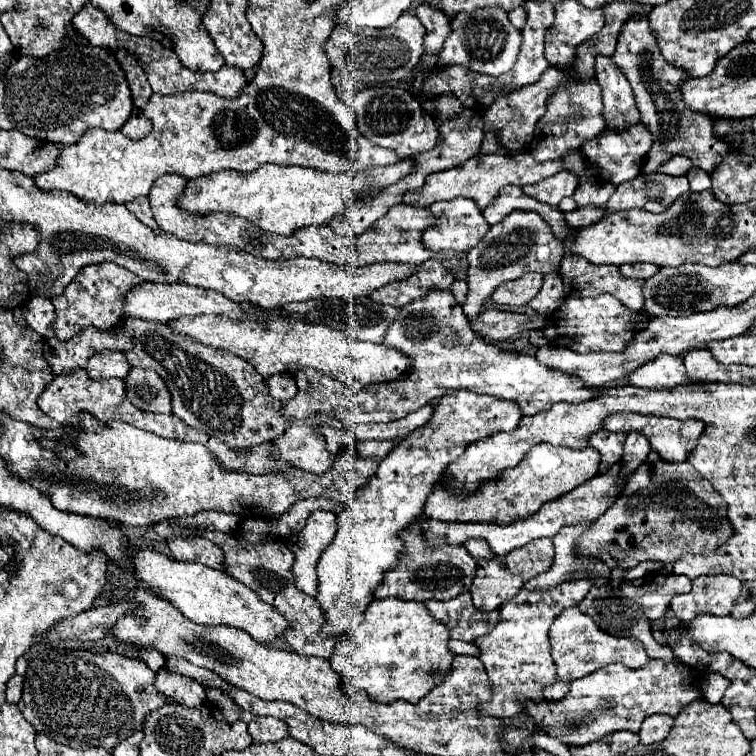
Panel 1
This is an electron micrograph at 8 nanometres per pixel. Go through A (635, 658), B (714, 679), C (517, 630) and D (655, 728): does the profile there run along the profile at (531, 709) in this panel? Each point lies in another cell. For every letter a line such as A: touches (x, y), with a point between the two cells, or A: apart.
A: touches (609, 664)
B: touches (700, 687)
C: touches (528, 699)
D: touches (654, 714)

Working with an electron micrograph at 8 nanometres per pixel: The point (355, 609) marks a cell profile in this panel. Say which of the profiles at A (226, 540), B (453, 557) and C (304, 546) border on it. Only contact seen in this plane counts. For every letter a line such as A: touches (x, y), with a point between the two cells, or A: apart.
A: touches (324, 621)
B: touches (398, 555)
C: touches (322, 551)

